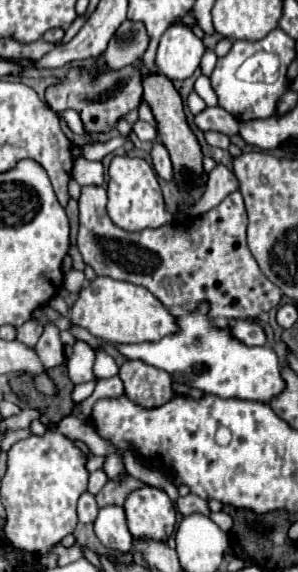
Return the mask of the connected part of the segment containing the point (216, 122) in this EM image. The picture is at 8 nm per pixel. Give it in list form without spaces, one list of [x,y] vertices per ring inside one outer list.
[[[205,108],[201,114],[194,117],[194,123],[203,132],[207,130],[217,130],[223,132],[227,136],[233,136],[239,132],[239,122],[237,118],[233,118],[233,114],[229,114],[223,108]]]

